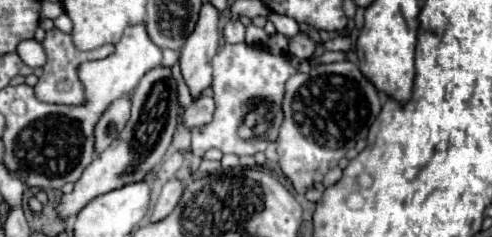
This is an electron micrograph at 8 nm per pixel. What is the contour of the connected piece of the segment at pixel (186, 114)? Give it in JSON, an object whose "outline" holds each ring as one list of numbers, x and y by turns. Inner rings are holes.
{"outline":[[203,95,203,97,195,99,189,107,183,107,183,109,181,109,181,113,179,113,179,123,181,123,183,127,187,127,187,129,205,125,205,123,211,121,213,111,215,111,215,103,213,103,211,95]]}

